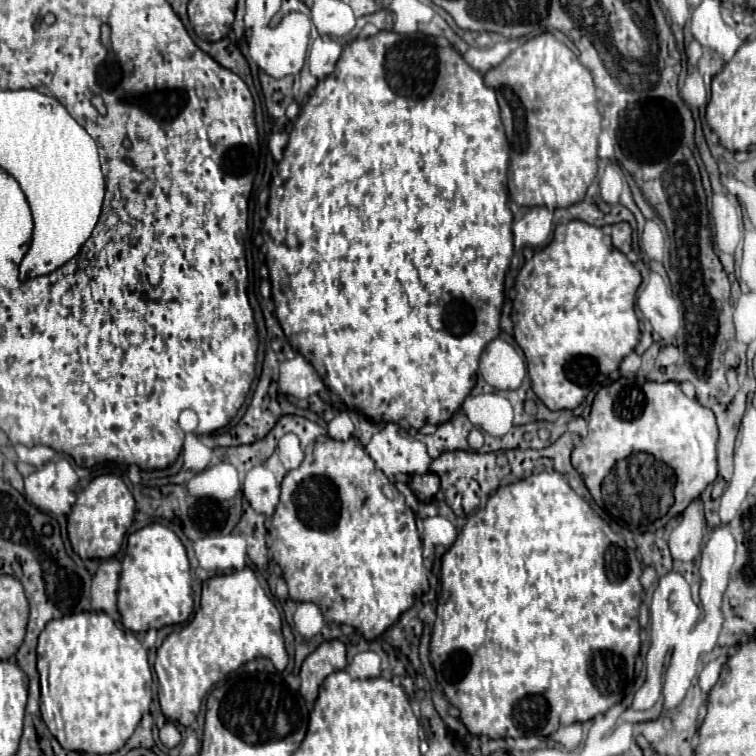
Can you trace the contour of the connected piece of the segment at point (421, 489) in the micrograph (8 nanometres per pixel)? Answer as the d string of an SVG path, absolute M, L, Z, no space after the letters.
M424 473L424 475L414 475L410 481L410 487L414 491L414 495L422 501L422 503L430 503L432 497L438 493L440 489L440 477L436 477L436 473Z

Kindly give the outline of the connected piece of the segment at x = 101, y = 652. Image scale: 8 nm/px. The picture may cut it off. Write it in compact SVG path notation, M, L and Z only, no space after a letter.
M84 611L50 621L38 637L36 652L41 716L64 719L68 741L60 745L90 755L120 751L140 723L140 703L152 685L148 655L136 635L104 612Z

